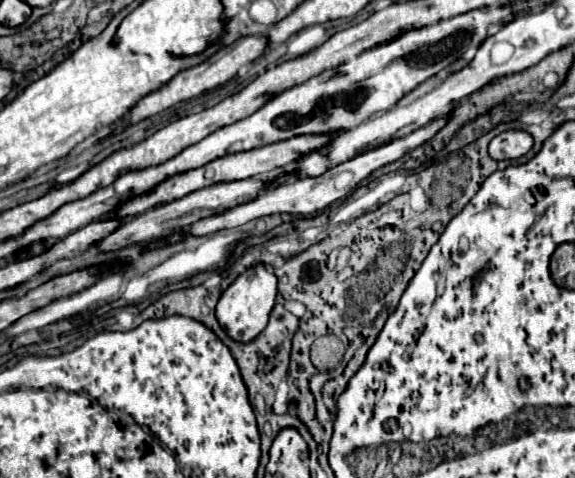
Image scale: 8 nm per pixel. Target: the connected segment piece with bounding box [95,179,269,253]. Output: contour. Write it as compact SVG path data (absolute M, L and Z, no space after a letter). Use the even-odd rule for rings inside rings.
M243 179L243 181L235 181L235 183L219 183L215 187L205 187L203 191L193 191L191 195L185 195L183 199L175 199L175 203L161 203L159 207L153 207L151 211L147 211L143 215L135 215L131 219L125 219L113 233L109 233L107 237L97 241L95 247L99 249L99 253L111 253L111 251L119 251L123 247L131 247L135 243L151 241L151 239L161 237L173 229L187 227L203 217L211 217L211 215L217 215L225 209L231 209L239 203L251 201L261 191L265 191L267 185L269 185L269 181L263 181L263 179Z

